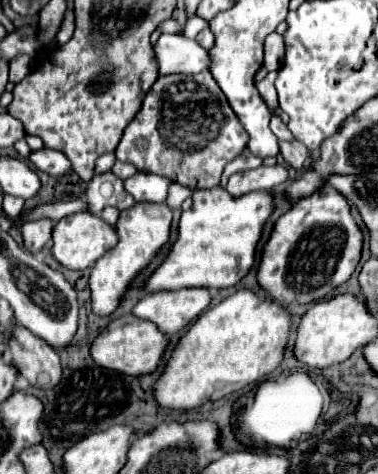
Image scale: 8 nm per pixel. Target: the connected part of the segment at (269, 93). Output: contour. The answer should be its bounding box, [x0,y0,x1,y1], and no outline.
[257,70,278,112]

